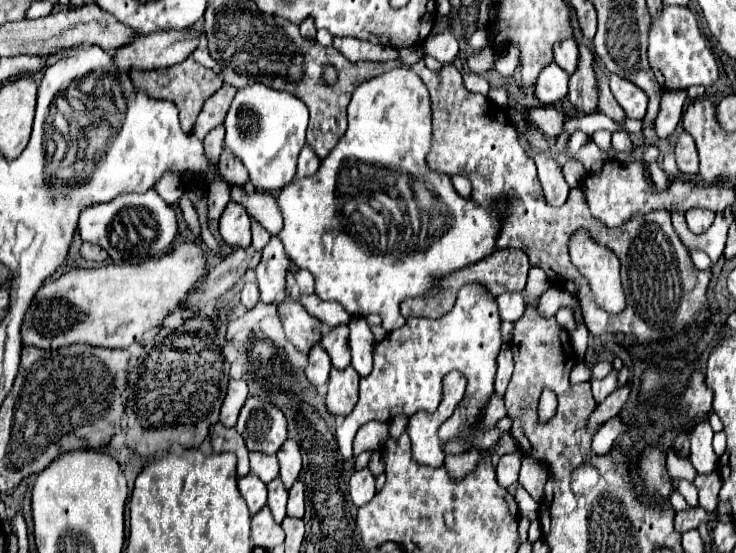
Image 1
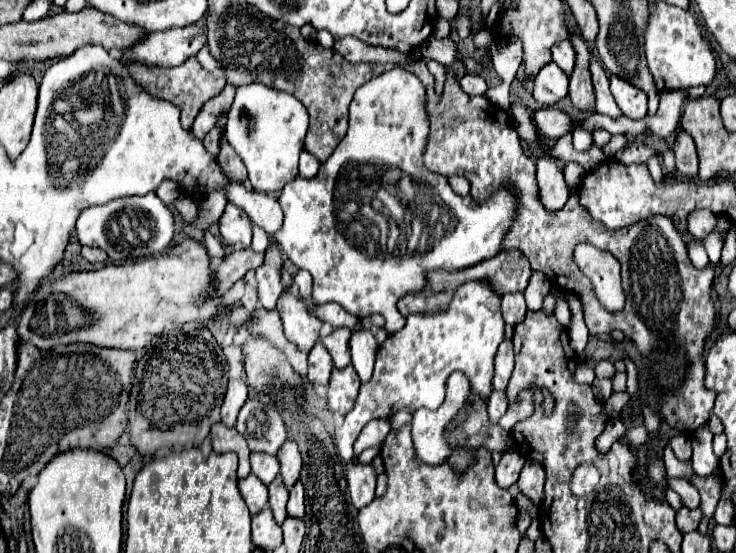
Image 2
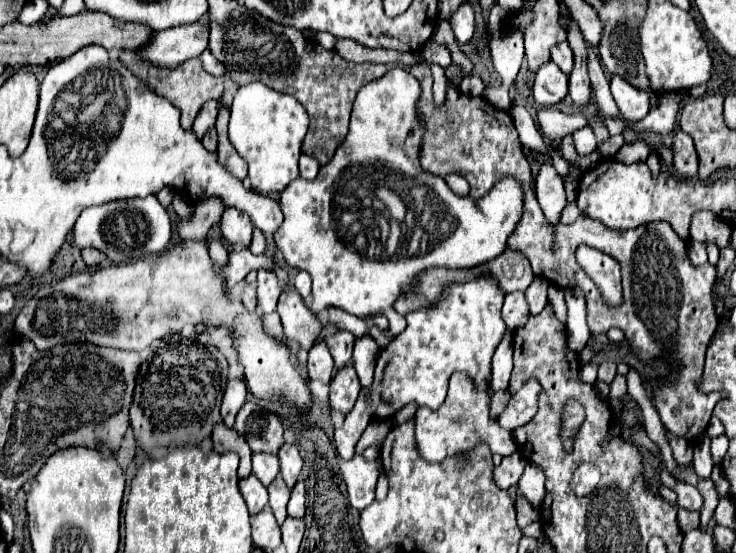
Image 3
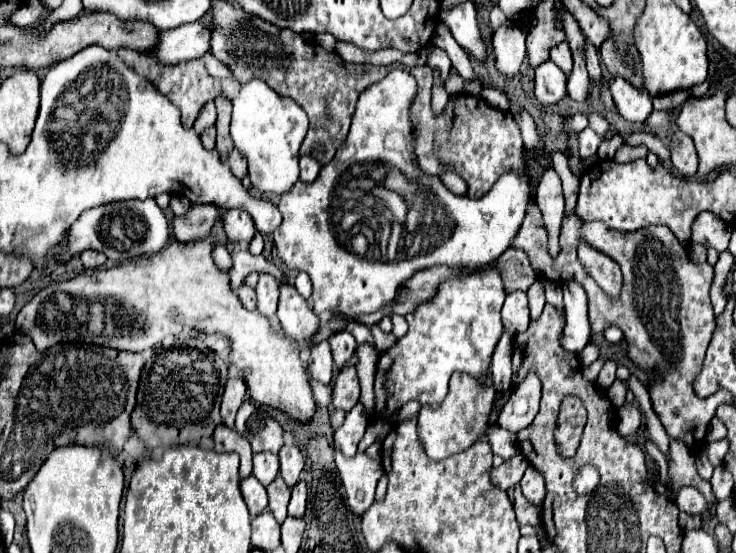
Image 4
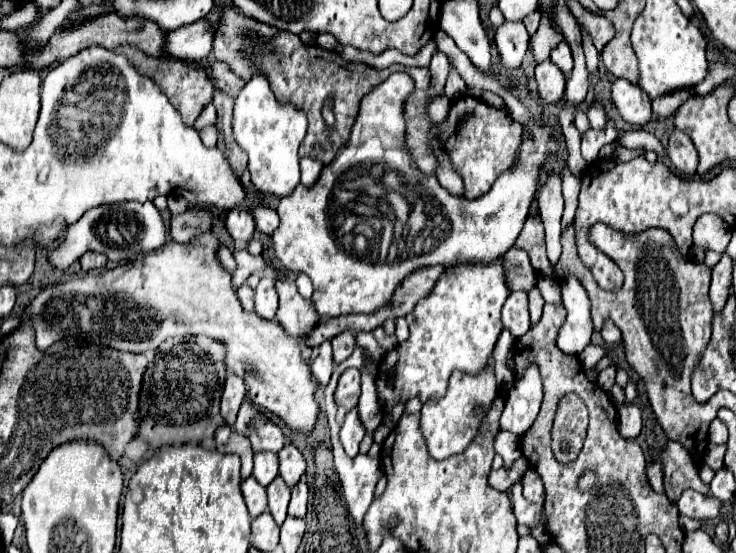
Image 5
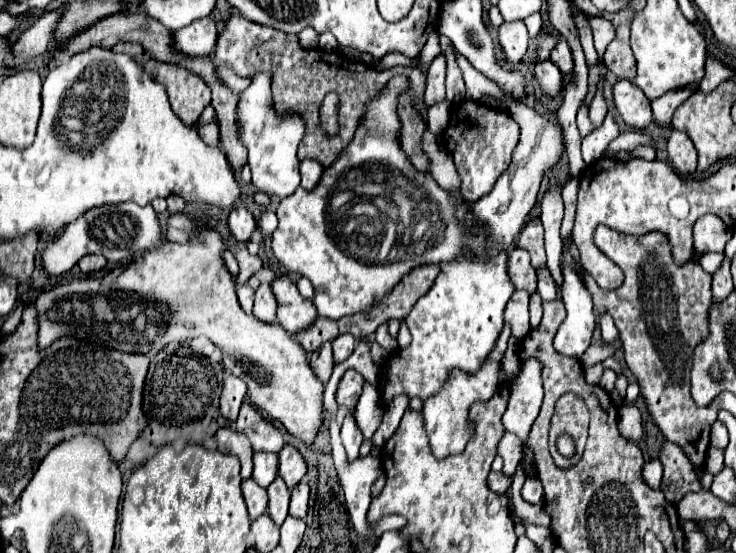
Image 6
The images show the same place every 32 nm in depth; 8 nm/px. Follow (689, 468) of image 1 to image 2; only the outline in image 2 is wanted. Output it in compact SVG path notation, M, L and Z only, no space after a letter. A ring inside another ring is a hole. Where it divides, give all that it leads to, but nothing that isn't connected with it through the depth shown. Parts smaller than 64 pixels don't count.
M670 446L664 448L664 464L666 464L666 472L668 472L670 478L686 478L686 480L692 480L692 476L694 476L692 464L678 460L674 456L674 452L672 452Z

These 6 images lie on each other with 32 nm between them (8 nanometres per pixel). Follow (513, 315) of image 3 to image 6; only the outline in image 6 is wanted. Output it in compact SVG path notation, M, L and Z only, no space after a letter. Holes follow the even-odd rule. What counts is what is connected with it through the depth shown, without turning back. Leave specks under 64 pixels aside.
M516 290L512 298L506 304L504 310L504 322L510 326L512 336L518 340L524 338L530 332L530 320L528 320L528 292Z

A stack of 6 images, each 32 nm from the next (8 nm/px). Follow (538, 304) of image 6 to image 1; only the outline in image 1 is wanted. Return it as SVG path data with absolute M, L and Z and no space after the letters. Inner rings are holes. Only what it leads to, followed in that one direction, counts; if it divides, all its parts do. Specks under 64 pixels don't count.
M532 266L532 268L530 268L530 274L528 274L528 284L526 284L526 288L528 288L528 300L530 300L528 304L534 306L534 304L536 304L536 298L538 298L548 286L550 286L550 284L548 284L548 276L544 274L544 270Z

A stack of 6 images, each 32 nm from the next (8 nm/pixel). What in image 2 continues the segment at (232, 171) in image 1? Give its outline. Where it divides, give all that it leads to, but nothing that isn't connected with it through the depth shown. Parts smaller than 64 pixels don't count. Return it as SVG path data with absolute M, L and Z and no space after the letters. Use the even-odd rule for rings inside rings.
M222 138L222 150L220 150L220 154L218 154L218 164L220 164L222 172L224 172L226 176L232 176L232 180L236 180L236 182L244 182L244 180L248 178L244 162L242 162L240 156L226 144L224 138Z

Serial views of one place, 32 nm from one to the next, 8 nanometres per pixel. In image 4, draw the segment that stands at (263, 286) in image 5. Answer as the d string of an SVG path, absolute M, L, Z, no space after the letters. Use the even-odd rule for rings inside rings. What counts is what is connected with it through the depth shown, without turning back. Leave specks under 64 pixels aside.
M260 274L258 286L256 286L256 296L258 296L258 312L262 316L270 316L276 312L278 304L278 294L280 294L280 284L272 274Z

